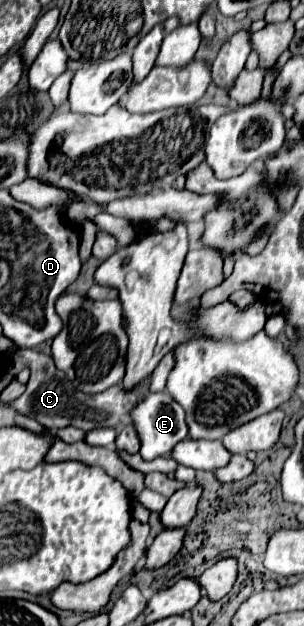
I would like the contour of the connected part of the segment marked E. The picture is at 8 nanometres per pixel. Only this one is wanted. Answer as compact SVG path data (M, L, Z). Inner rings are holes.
M157 392L157 394L149 394L147 398L143 398L131 410L131 418L133 418L133 424L135 424L137 434L141 438L139 454L143 456L143 460L153 460L159 456L169 458L175 444L179 444L181 440L187 438L185 412L183 412L183 408L179 408L179 404L167 392Z

